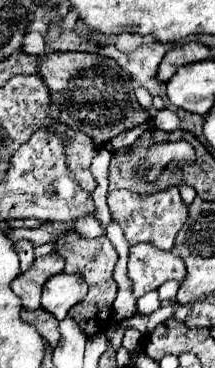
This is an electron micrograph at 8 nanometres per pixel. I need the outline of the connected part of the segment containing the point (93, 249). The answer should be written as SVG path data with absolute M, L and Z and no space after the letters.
M65 232L55 240L57 252L65 258L65 272L79 272L85 282L89 284L89 292L87 296L75 304L69 314L79 320L79 324L83 326L87 336L93 336L97 332L105 332L105 324L111 318L111 306L115 300L115 292L117 292L117 284L113 280L113 268L117 264L117 250L111 244L111 240L107 236L99 236L93 240L87 240L83 236L79 236L77 232Z

